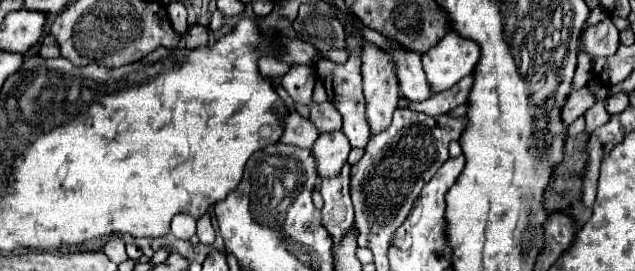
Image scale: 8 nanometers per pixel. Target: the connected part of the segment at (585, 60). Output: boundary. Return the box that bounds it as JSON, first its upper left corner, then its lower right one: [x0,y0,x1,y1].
[572,52,592,91]

